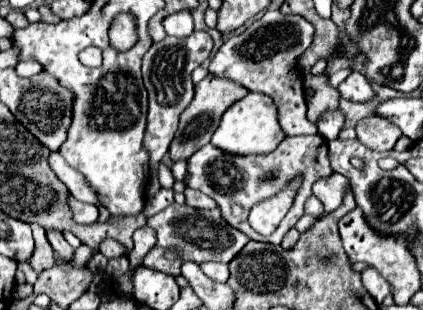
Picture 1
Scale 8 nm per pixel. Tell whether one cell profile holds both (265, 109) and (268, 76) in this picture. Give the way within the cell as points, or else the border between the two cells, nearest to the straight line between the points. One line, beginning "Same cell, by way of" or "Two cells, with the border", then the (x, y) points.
Two cells, with the border (250, 91), (266, 94), (267, 96), (270, 96), (273, 99), (275, 106), (277, 106), (278, 119), (282, 131), (286, 134), (286, 136)

